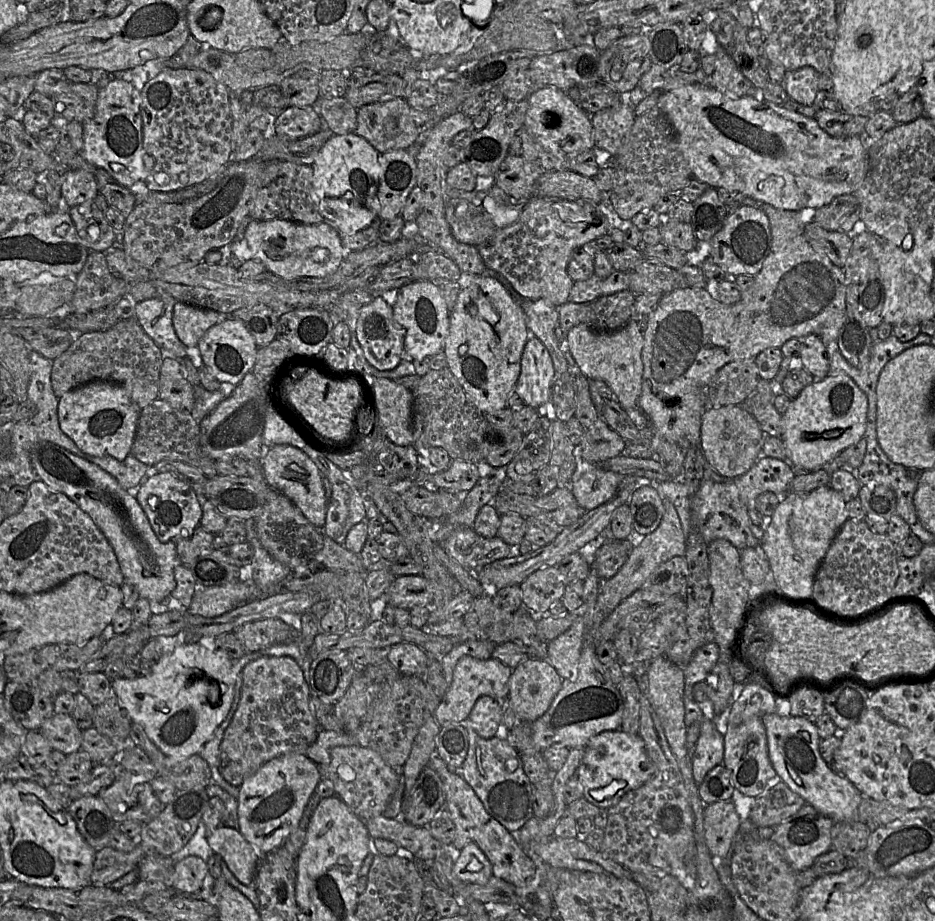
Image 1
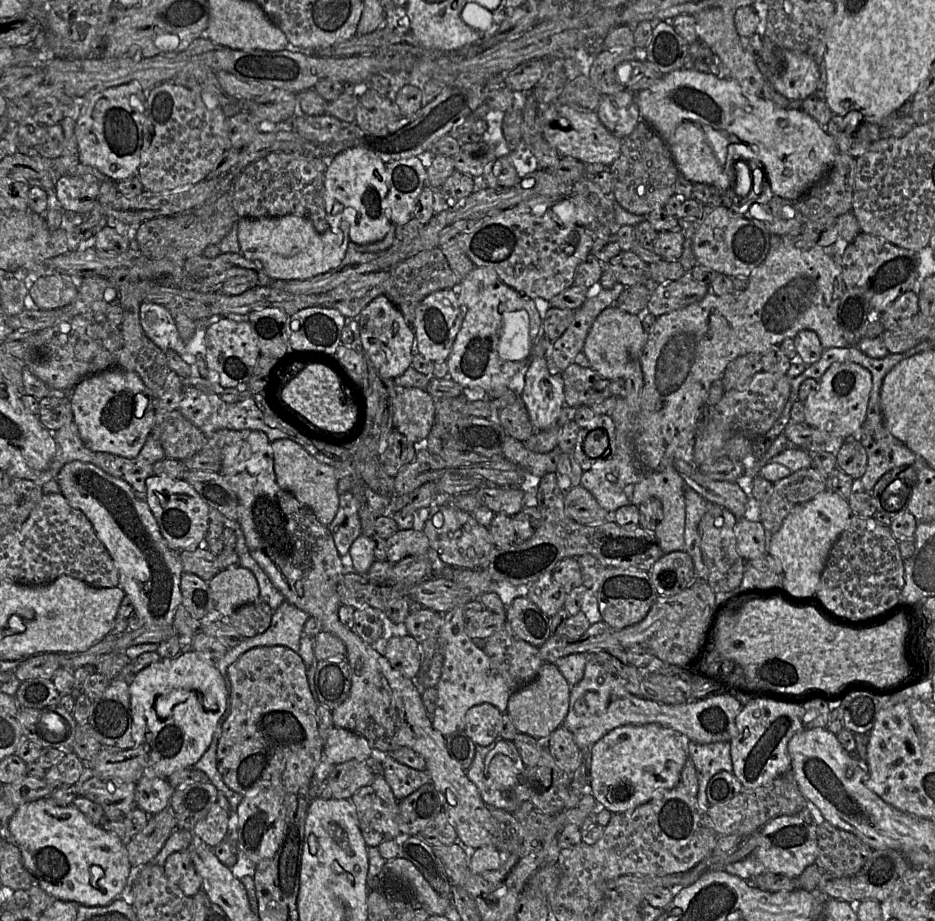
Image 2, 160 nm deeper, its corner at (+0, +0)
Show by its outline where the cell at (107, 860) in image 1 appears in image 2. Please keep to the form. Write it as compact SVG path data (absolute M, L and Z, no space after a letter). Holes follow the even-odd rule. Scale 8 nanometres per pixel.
M169 804L159 813L151 815L145 828L125 846L132 868L140 869L151 863L176 829L175 813Z

